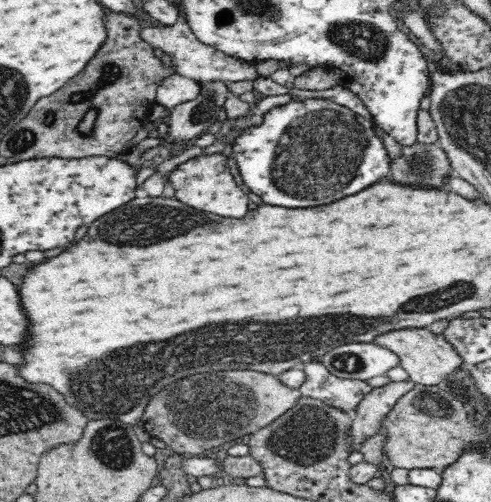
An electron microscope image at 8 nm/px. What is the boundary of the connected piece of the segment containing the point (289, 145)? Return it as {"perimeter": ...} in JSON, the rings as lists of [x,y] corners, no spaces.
{"perimeter":[[[308,98],[308,99],[295,99],[287,104],[275,106],[268,112],[263,114],[263,121],[260,124],[250,124],[244,131],[231,143],[231,151],[229,156],[235,160],[237,170],[241,175],[243,184],[255,194],[261,196],[265,204],[271,206],[283,206],[283,208],[313,208],[313,206],[323,206],[323,204],[331,204],[339,198],[357,194],[359,190],[376,184],[381,178],[388,176],[388,166],[390,165],[389,153],[385,150],[385,146],[381,143],[381,139],[376,135],[371,123],[364,118],[356,115],[347,106],[342,106],[331,99],[327,98]]]}

